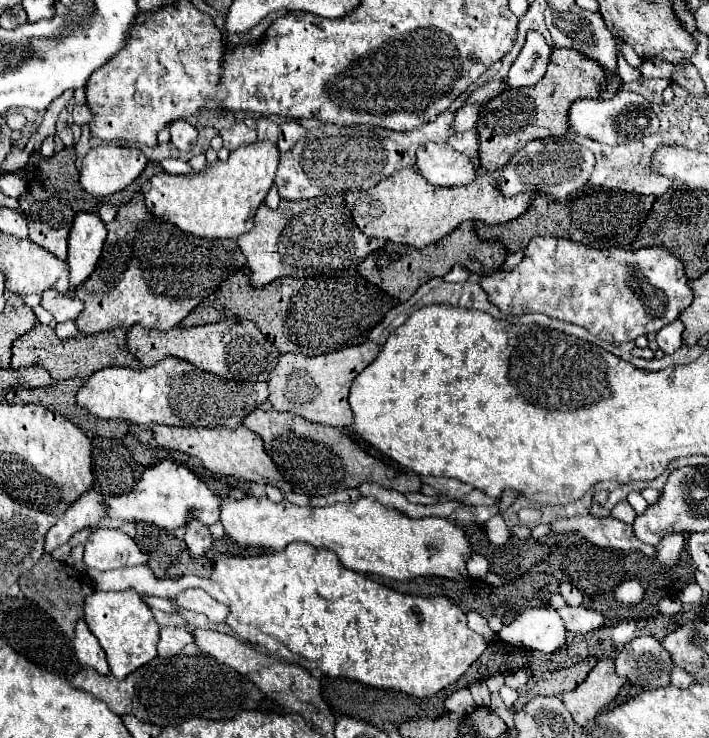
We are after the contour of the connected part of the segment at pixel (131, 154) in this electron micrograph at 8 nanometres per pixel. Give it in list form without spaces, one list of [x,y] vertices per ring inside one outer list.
[[[96,146],[84,156],[80,184],[92,196],[108,196],[132,184],[146,166],[146,156],[128,146]]]

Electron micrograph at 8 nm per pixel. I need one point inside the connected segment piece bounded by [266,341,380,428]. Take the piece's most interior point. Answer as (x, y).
(316, 387)

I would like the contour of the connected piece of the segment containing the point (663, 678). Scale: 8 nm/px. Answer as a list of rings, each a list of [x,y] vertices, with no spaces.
[[[638,636],[630,640],[616,656],[614,664],[618,676],[648,690],[670,684],[670,672],[674,668],[670,654],[662,650],[660,640],[652,636]]]

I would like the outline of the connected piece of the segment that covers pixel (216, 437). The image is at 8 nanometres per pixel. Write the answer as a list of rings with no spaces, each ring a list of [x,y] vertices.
[[[154,426],[154,438],[162,448],[186,452],[190,456],[196,456],[202,460],[202,464],[216,474],[236,476],[250,482],[260,484],[272,484],[284,492],[290,492],[290,484],[282,478],[276,464],[270,460],[270,456],[264,450],[262,438],[248,430],[246,426],[238,426],[236,430],[230,428],[172,428],[172,426]]]

